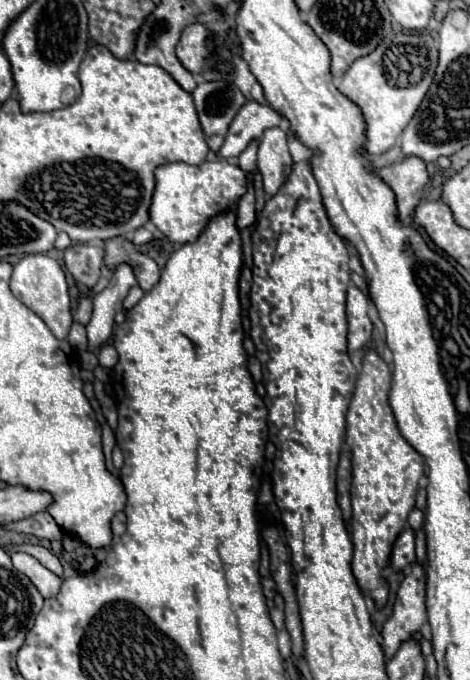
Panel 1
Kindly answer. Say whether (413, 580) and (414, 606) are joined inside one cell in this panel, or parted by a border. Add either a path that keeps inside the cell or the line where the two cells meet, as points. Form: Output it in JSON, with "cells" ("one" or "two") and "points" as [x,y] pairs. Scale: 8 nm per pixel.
{"cells":"one","points":[[410,593]]}

